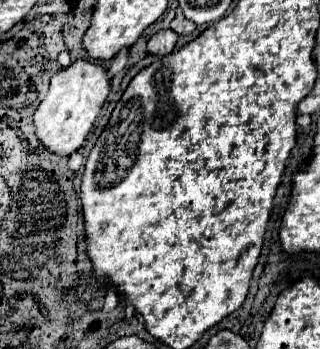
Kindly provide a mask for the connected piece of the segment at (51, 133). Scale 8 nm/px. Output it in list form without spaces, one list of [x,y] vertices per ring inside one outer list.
[[[78,59],[70,67],[58,71],[50,81],[50,91],[46,99],[38,105],[34,113],[36,137],[42,141],[46,149],[50,149],[50,153],[70,157],[84,145],[86,135],[90,133],[108,93],[110,93],[110,79],[100,63]]]

